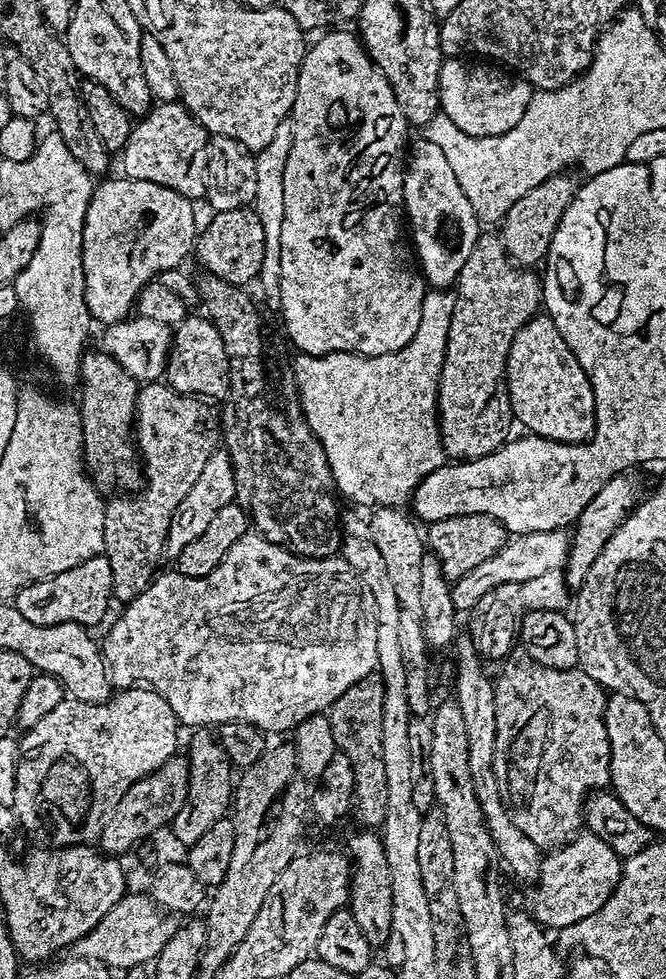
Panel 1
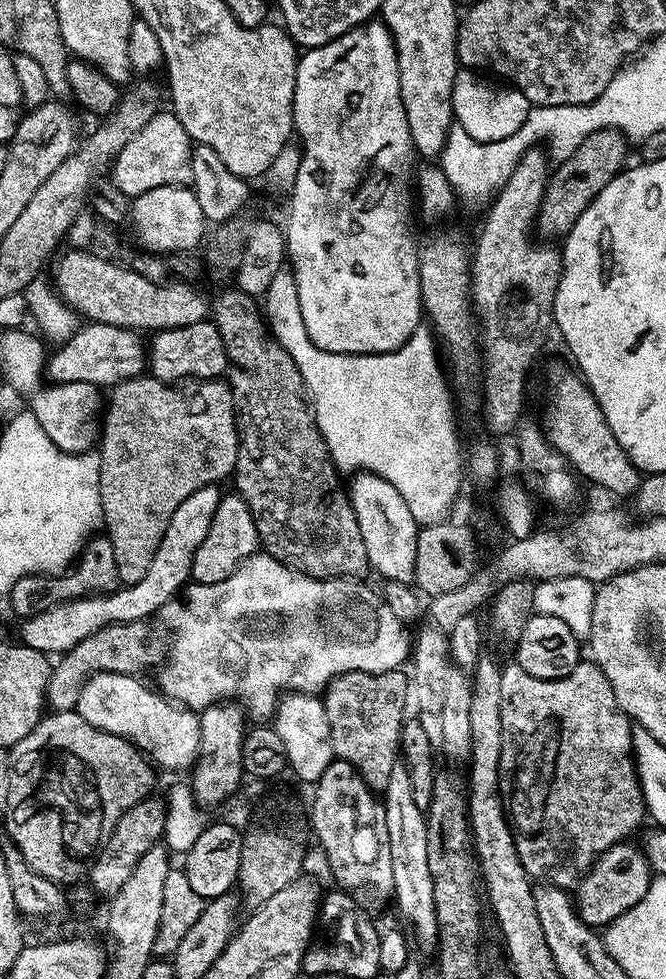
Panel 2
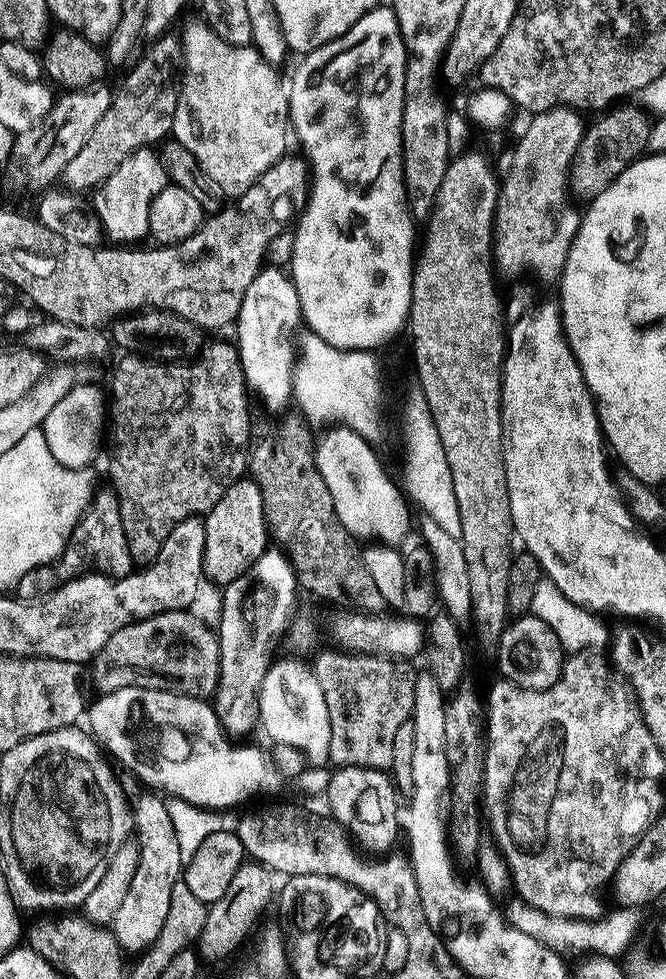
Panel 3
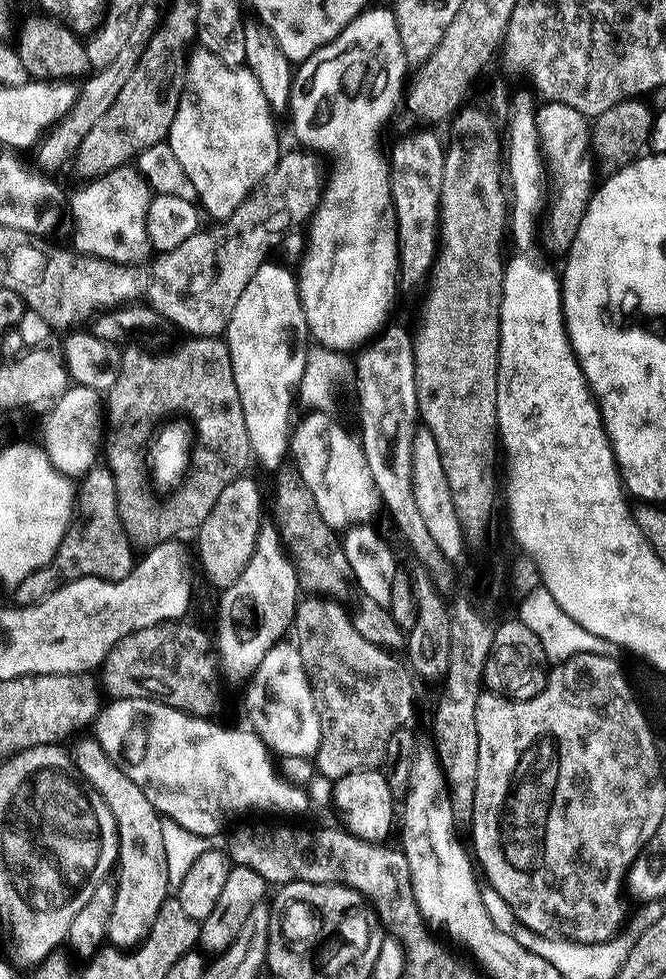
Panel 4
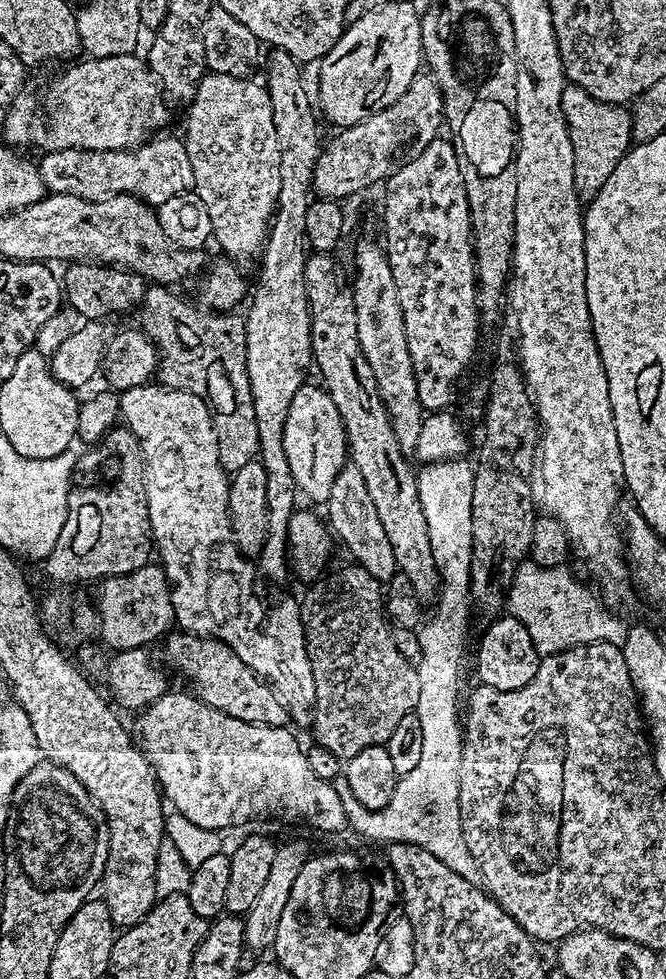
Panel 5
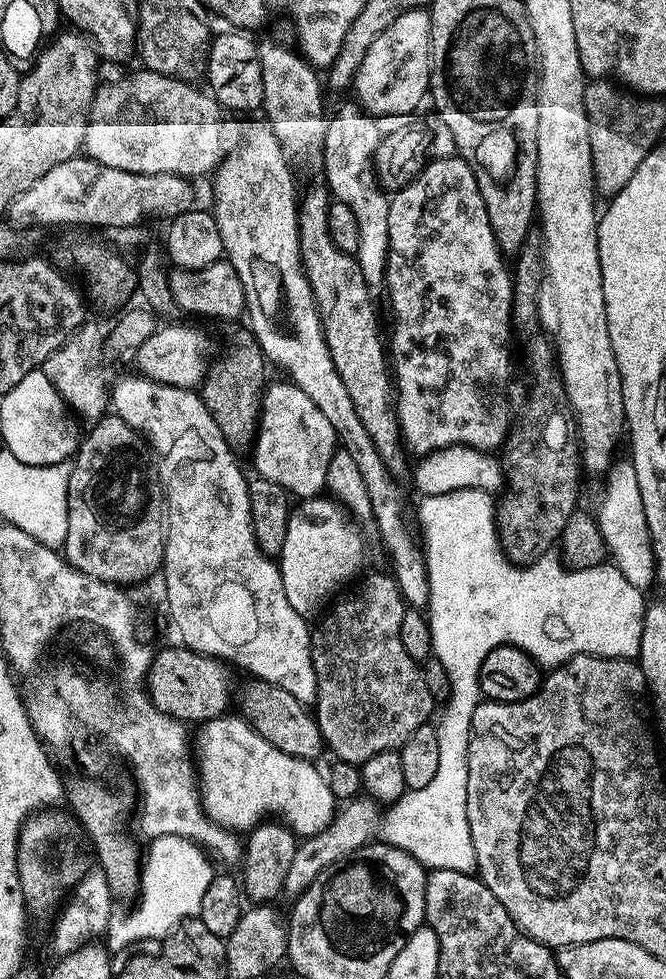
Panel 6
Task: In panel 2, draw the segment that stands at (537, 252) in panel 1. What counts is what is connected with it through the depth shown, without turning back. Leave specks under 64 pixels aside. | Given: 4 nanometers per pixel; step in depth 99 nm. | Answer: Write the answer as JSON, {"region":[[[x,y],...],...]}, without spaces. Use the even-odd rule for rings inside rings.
{"region":[[[603,128],[586,137],[578,146],[578,150],[574,150],[574,154],[570,154],[570,158],[563,160],[557,167],[560,169],[557,172],[555,169],[549,175],[548,185],[536,215],[535,231],[544,238],[567,236],[574,222],[578,222],[578,218],[586,210],[586,206],[590,206],[597,194],[625,167],[624,159],[628,156],[628,148],[629,141],[612,128]]]}

